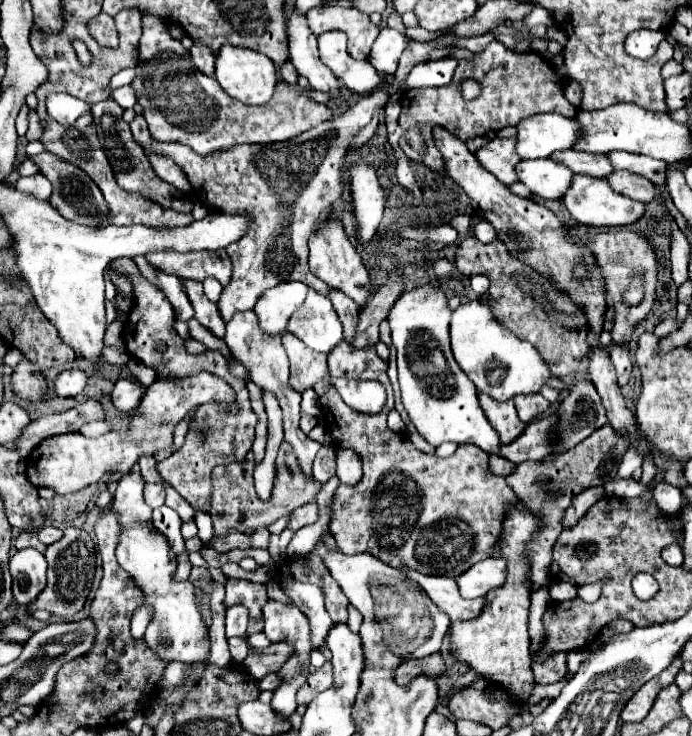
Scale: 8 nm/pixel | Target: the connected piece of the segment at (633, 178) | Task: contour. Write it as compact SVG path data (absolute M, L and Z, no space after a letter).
M618 170L618 172L612 172L610 176L606 176L610 188L622 196L628 196L632 200L638 200L638 202L652 202L654 194L656 194L656 188L652 182L646 182L646 178L638 176L638 174L630 174L626 170Z

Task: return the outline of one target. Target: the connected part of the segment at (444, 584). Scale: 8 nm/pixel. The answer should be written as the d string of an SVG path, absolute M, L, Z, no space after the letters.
M408 566L398 568L402 574L412 578L420 584L420 588L428 594L428 598L438 606L440 612L444 612L452 622L454 620L470 620L476 618L484 606L482 598L476 600L464 600L458 594L458 586L454 578L448 576L426 576L418 570L412 570Z

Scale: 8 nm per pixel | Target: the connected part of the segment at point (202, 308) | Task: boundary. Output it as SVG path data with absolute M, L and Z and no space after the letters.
M182 280L182 282L186 286L186 292L188 292L188 298L194 306L194 312L196 312L194 316L198 318L198 322L202 322L202 326L206 326L216 338L224 338L224 334L226 334L224 320L218 314L218 306L204 296L202 284L190 282L190 280Z

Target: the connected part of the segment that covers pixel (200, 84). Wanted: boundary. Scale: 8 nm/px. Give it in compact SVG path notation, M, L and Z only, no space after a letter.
M142 16L142 24L144 34L138 46L140 56L136 64L136 78L130 86L136 92L140 106L152 106L144 108L142 114L154 140L178 142L202 156L208 156L244 142L284 142L332 116L332 110L326 104L318 104L306 94L284 88L282 82L278 82L276 92L266 106L242 106L242 102L234 102L234 98L222 90L216 78L208 78L196 70L190 62L188 50L184 50L184 46L166 32L166 22Z

